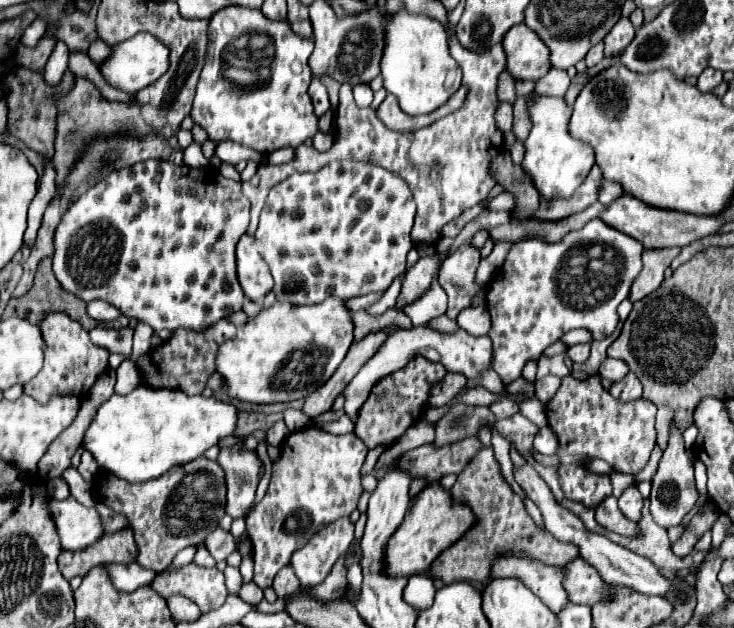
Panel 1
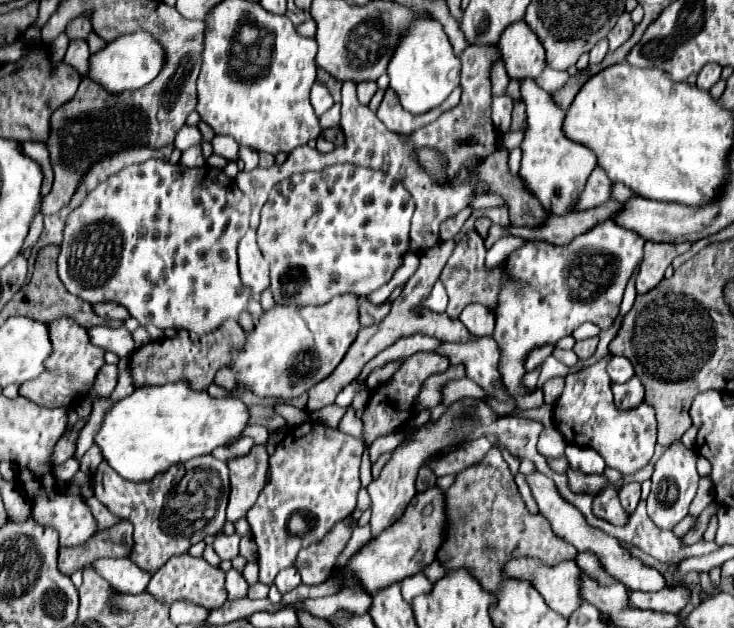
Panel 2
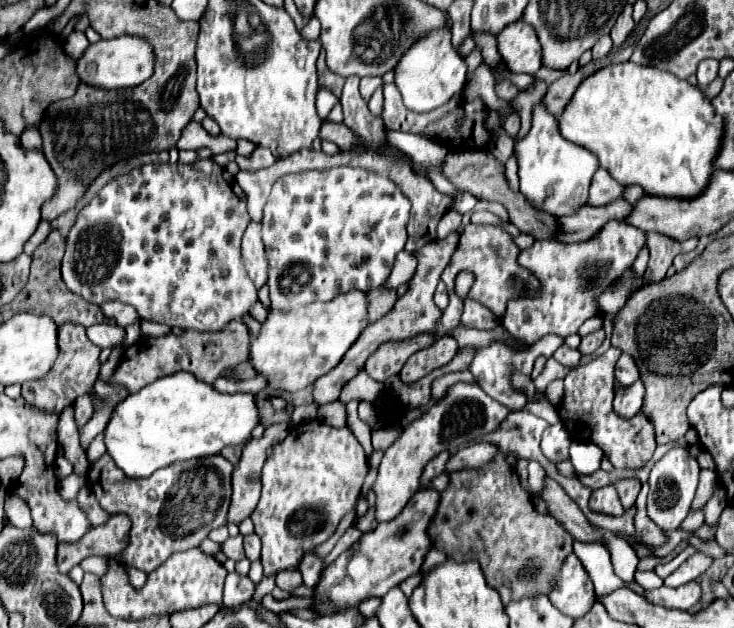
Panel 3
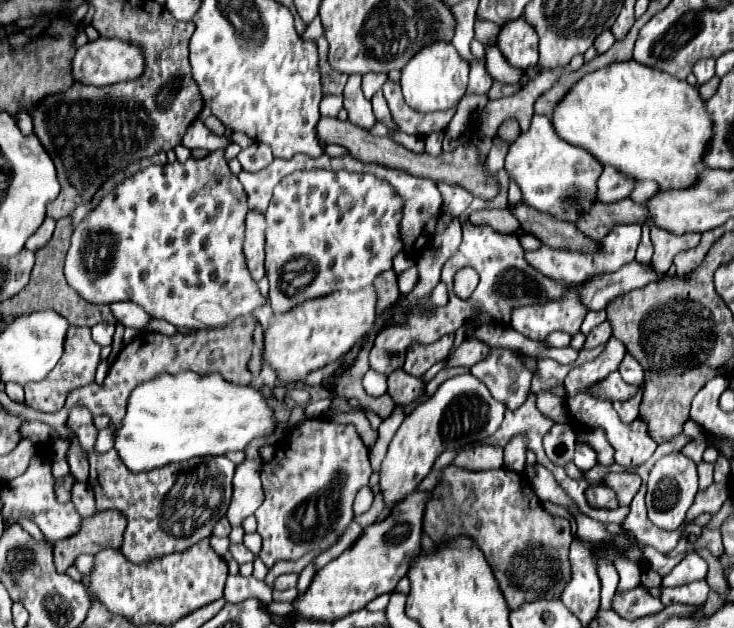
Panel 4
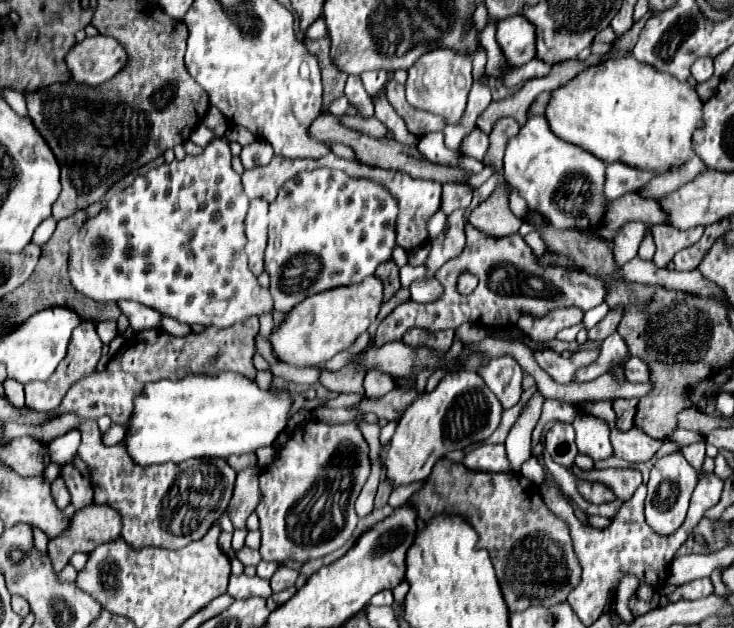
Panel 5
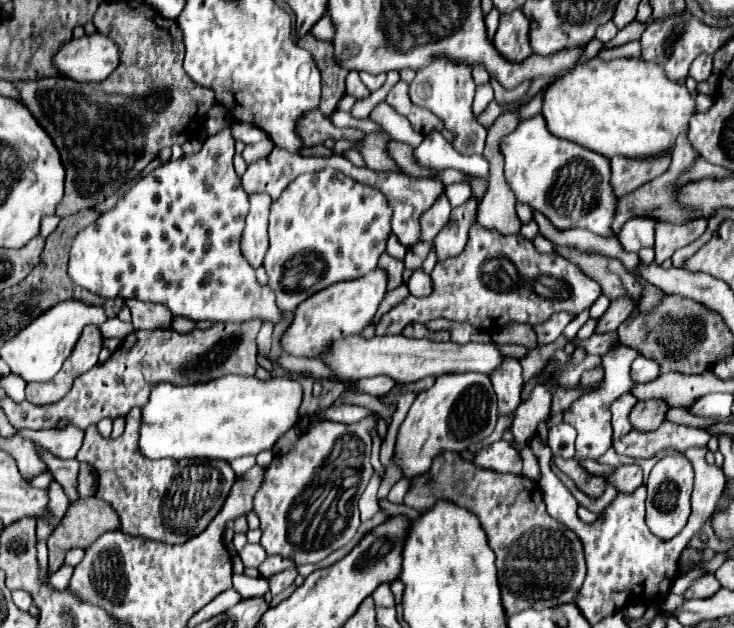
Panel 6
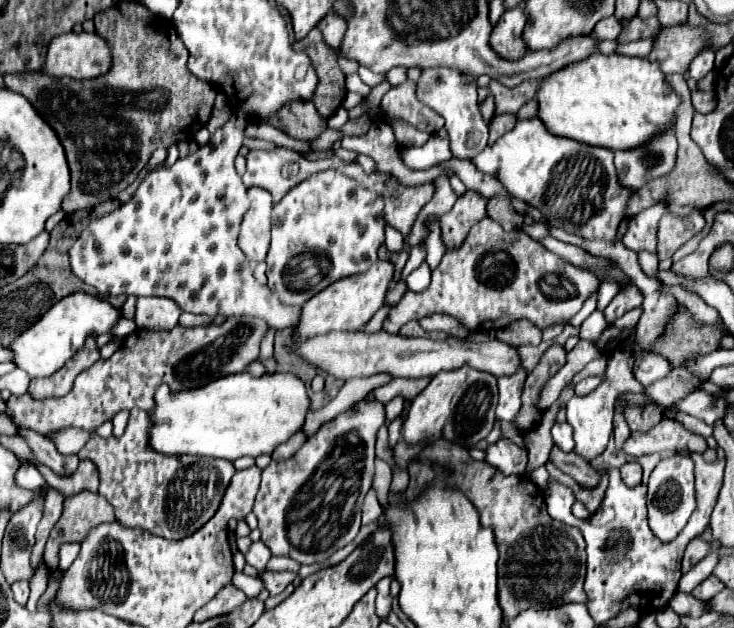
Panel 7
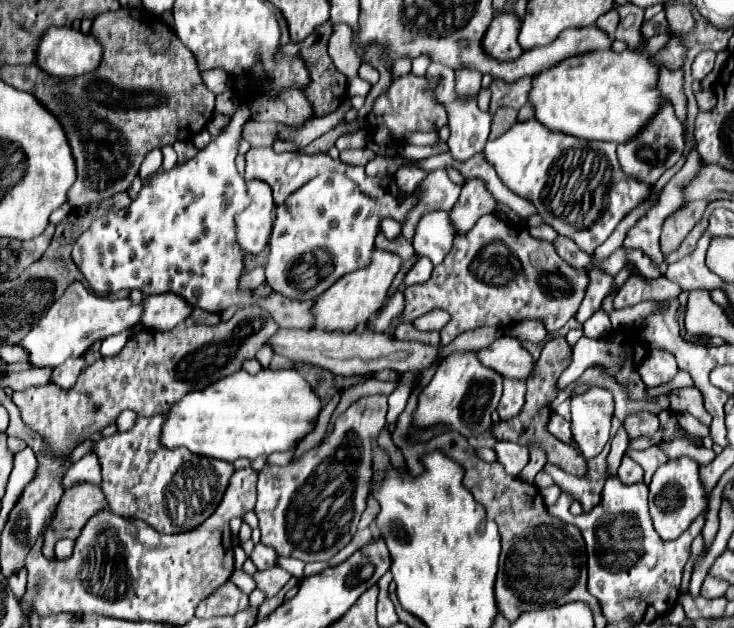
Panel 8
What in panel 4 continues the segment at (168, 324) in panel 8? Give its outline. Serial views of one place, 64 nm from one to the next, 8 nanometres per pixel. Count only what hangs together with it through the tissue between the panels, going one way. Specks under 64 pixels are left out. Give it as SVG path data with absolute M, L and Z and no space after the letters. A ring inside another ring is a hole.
M114 302L114 304L110 304L110 308L118 322L122 322L124 326L136 328L136 330L146 330L152 320L152 316L134 302Z

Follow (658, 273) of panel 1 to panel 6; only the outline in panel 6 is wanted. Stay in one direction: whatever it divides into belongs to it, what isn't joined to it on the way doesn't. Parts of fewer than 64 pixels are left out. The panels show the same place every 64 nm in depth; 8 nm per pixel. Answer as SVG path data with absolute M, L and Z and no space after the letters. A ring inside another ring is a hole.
M696 218L686 224L670 224L670 222L658 222L656 224L656 264L662 264L664 260L672 258L672 254L696 240L706 230L706 220Z

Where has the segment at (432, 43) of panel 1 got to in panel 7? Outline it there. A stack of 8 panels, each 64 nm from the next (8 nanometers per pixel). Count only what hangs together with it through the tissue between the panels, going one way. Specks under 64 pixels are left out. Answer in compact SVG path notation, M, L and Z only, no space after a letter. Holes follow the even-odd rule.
M428 68L422 72L418 80L418 98L444 116L446 130L450 134L450 150L454 158L474 158L484 150L484 146L488 144L488 122L478 110L476 84L470 82L466 74L460 74L450 68Z

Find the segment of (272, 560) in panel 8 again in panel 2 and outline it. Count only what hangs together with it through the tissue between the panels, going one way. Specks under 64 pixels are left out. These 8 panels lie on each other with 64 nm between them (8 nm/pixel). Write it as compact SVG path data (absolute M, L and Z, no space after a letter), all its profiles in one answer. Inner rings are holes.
M220 534L212 546L222 560L232 560L240 552L240 536L238 534L232 534L232 536Z

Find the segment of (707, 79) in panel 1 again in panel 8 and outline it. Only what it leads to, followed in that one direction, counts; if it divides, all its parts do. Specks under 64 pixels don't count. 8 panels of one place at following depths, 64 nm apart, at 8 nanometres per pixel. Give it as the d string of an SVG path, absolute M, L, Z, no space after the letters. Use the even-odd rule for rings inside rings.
M704 50L704 52L700 52L694 58L694 62L692 62L692 76L694 76L694 80L702 80L702 78L706 78L712 72L714 58L716 58L716 52L712 52L712 50Z

